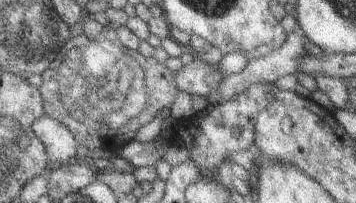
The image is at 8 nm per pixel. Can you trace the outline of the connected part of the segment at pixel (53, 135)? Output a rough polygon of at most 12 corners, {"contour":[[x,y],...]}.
{"contour":[[43,113],[29,125],[50,167],[76,159],[77,143]]}

